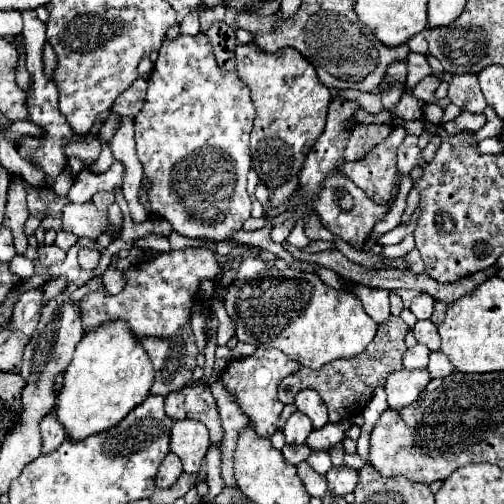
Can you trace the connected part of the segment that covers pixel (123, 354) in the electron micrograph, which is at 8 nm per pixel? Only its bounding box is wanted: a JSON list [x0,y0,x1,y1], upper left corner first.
[55,320,153,442]

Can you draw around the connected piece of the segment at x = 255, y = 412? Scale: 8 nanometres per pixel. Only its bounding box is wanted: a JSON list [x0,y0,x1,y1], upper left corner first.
[221,348,301,438]

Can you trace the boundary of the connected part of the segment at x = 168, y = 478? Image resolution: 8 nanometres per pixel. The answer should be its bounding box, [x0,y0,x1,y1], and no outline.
[155,452,183,488]

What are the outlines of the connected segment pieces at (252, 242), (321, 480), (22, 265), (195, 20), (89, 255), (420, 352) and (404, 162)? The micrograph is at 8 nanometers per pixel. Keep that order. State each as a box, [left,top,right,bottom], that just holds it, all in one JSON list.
[[233,218,295,262],[297,462,327,498],[11,256,35,278],[181,14,199,36],[79,248,99,270],[403,344,429,368],[397,136,421,172]]

